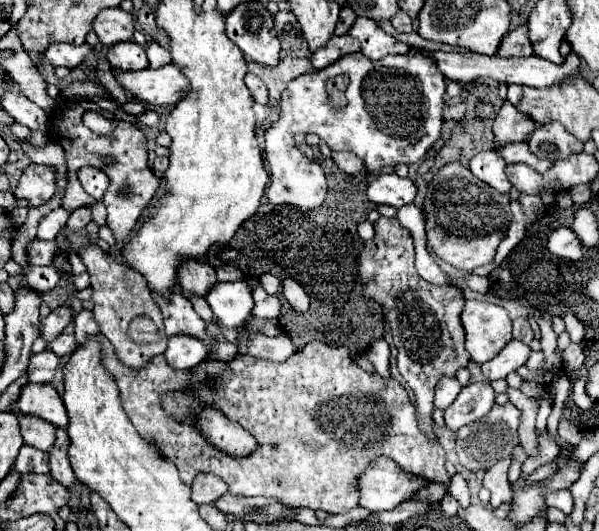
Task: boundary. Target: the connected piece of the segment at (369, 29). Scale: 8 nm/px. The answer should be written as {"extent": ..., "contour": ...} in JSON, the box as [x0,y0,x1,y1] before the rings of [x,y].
{"extent":[348,18,408,60],"contour":[[[358,18],[352,28],[348,30],[352,38],[358,38],[362,46],[362,54],[370,60],[380,60],[388,54],[408,54],[408,46],[386,34],[376,22],[370,22],[370,18]]]}

